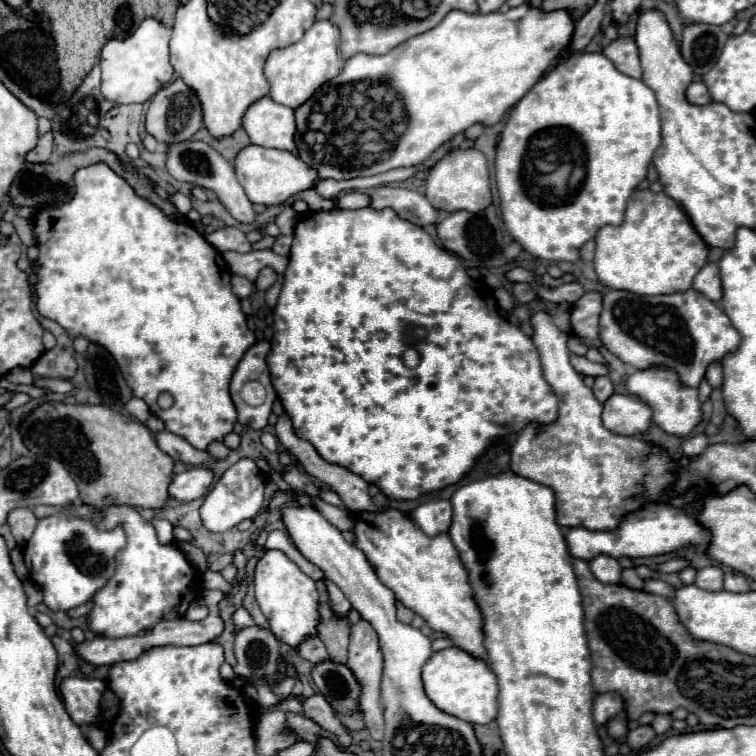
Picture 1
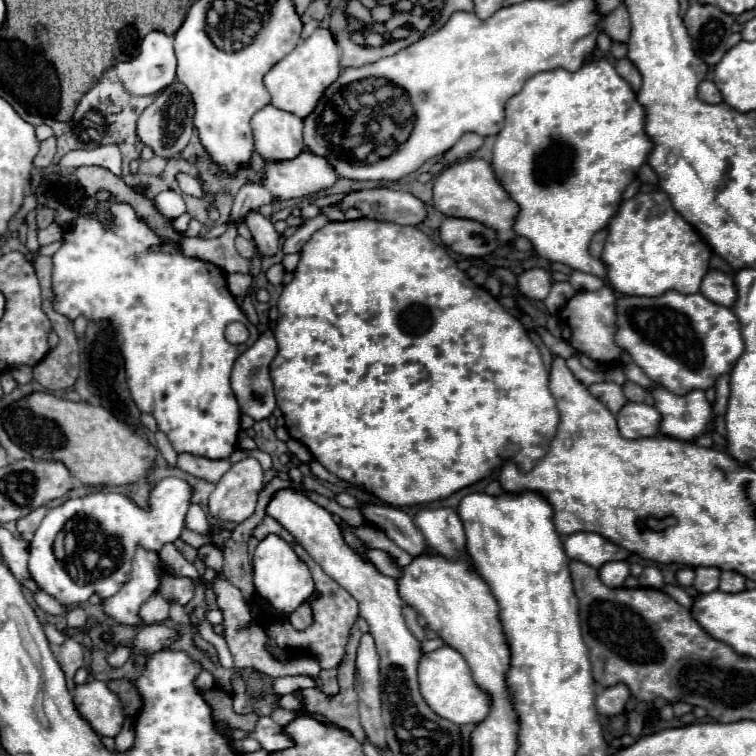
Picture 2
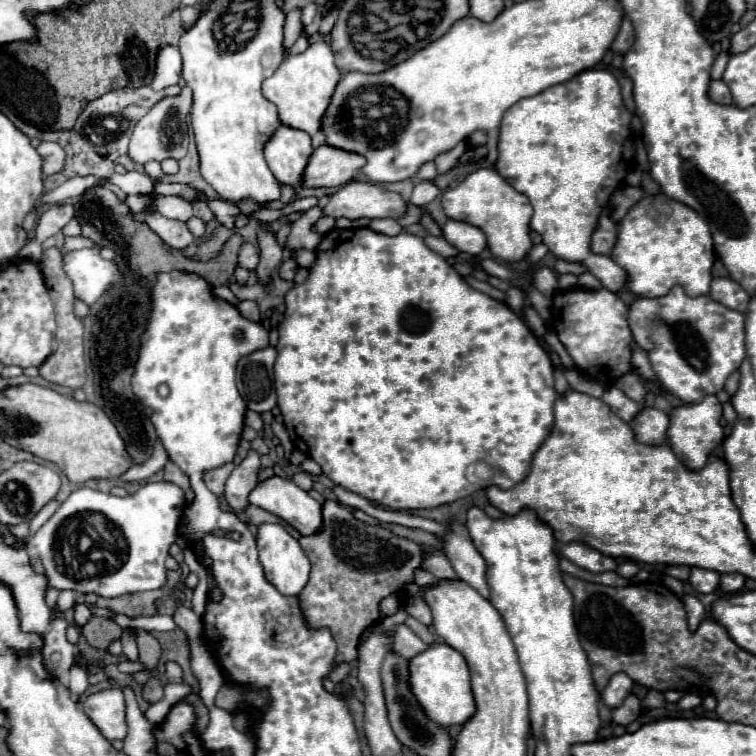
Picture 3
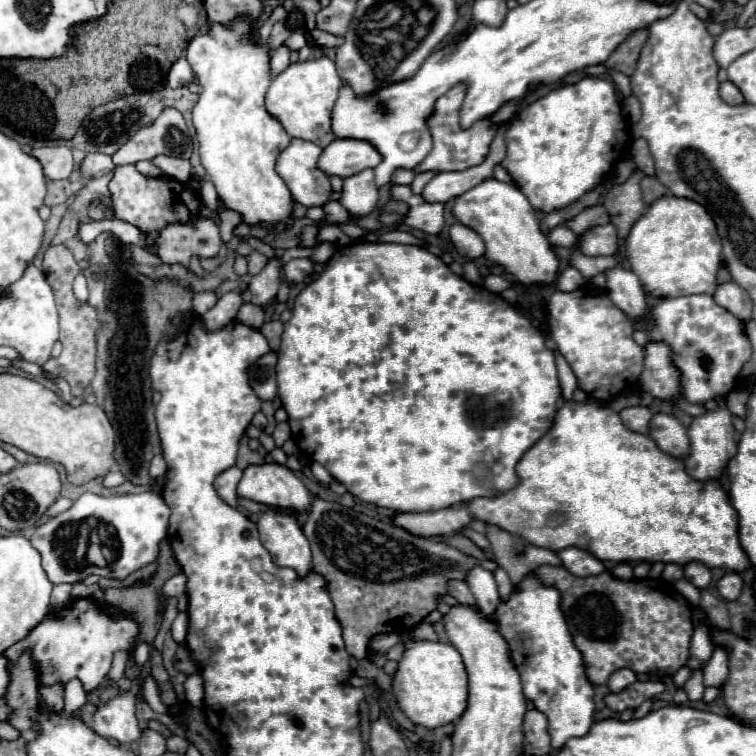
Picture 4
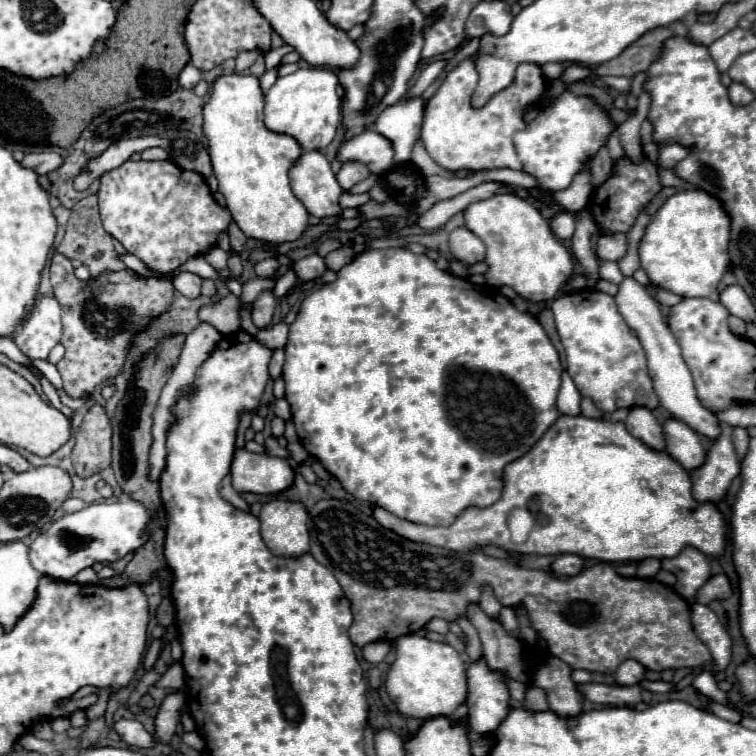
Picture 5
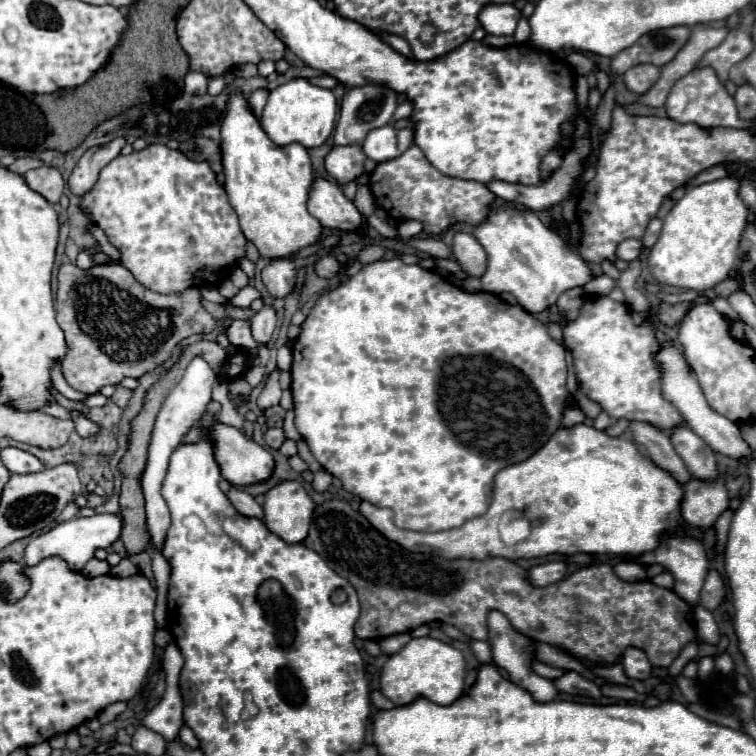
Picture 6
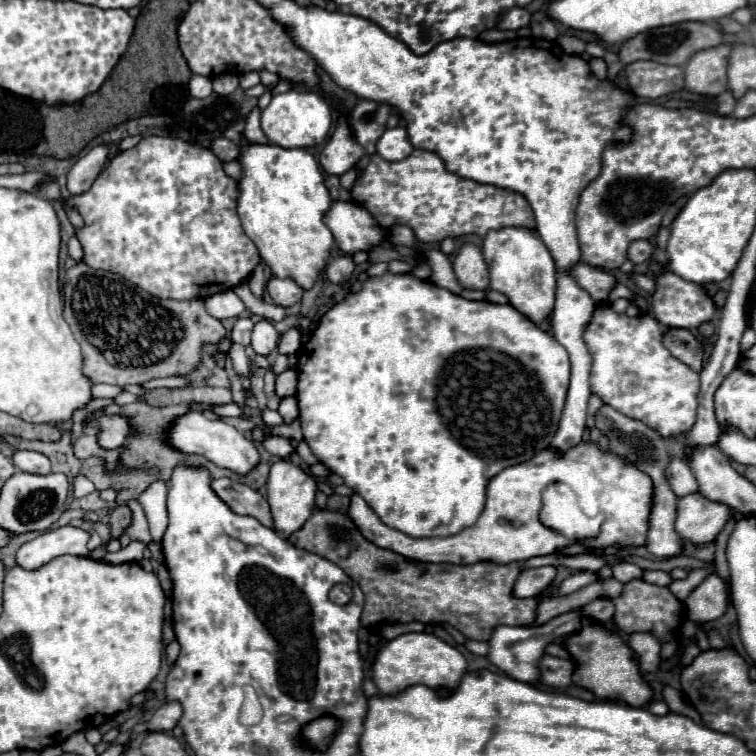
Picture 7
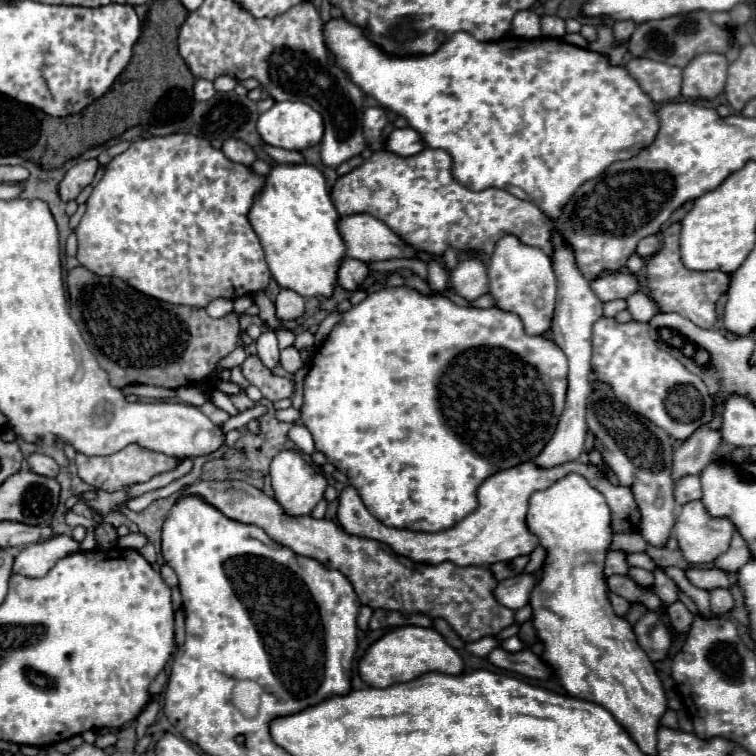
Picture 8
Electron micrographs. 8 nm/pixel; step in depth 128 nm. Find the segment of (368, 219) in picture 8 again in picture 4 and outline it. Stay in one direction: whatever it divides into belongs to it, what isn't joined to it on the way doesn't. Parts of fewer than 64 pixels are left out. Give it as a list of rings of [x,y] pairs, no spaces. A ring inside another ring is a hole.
[[[294,138],[276,160],[276,172],[286,182],[294,200],[306,208],[326,206],[332,196],[330,176],[318,168],[320,154],[320,146]]]

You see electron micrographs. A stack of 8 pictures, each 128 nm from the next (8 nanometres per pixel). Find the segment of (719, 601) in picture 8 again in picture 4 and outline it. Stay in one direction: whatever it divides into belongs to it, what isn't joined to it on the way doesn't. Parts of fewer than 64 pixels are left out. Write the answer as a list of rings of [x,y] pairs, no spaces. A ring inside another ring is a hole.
[[[730,572],[726,574],[720,582],[718,582],[718,592],[722,598],[726,600],[736,600],[740,596],[740,590],[742,590],[742,578],[740,574],[736,572]],[[678,580],[678,582],[674,582],[674,588],[692,604],[692,606],[698,606],[698,602],[700,602],[700,590],[696,588],[696,586],[692,586],[692,584],[688,584],[688,580]]]

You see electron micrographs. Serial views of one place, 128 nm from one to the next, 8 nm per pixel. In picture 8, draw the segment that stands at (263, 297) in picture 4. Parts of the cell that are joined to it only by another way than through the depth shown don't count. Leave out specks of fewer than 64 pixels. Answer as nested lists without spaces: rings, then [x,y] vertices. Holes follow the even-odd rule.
[[[264,332],[258,340],[258,356],[262,360],[262,364],[268,370],[274,370],[280,364],[280,350],[278,350],[278,342],[276,342],[276,334],[274,332]]]

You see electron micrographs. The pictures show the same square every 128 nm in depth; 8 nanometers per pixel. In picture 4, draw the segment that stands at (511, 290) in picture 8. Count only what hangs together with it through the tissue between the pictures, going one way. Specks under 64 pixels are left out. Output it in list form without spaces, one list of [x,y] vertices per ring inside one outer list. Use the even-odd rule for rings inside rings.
[[[494,178],[484,180],[476,188],[458,196],[452,212],[460,224],[472,228],[484,240],[486,258],[504,270],[504,278],[508,282],[534,286],[552,284],[556,280],[560,260],[548,238],[542,234],[532,204],[528,204],[528,198],[516,186]]]

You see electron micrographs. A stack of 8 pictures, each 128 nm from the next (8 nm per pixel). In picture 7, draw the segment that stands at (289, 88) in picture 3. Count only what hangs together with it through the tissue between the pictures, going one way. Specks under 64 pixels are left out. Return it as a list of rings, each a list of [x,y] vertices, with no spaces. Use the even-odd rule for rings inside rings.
[[[288,90],[284,94],[272,96],[272,102],[262,110],[262,130],[266,138],[282,148],[310,148],[326,140],[332,124],[332,112],[328,102],[314,92]]]

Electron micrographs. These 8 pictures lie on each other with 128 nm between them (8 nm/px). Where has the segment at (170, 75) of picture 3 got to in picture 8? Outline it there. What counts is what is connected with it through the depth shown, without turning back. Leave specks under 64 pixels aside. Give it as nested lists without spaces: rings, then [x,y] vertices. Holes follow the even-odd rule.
[[[196,80],[194,84],[194,100],[196,102],[204,102],[204,100],[210,100],[214,96],[214,86],[210,80]]]

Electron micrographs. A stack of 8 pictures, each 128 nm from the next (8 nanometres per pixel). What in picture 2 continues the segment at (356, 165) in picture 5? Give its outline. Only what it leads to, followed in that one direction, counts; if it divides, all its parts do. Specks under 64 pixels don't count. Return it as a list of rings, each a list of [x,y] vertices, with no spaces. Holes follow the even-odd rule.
[[[390,188],[356,190],[356,192],[346,194],[336,206],[342,212],[356,208],[366,218],[394,222],[394,224],[416,226],[426,218],[424,202],[414,198],[410,192],[390,190]],[[318,214],[316,218],[306,220],[306,222],[284,242],[284,252],[286,252],[286,254],[292,254],[292,252],[302,250],[302,246],[310,240],[310,236],[312,236],[316,230],[320,230],[322,226],[326,226],[328,222],[330,222],[330,218],[328,218],[326,214]]]

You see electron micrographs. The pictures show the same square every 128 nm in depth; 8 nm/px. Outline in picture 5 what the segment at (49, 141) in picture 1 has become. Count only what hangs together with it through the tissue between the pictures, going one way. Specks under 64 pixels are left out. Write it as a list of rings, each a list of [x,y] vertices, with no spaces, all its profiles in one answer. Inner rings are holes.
[[[46,152],[46,154],[26,154],[24,160],[20,162],[24,168],[30,168],[38,174],[48,174],[52,170],[56,170],[62,164],[62,158],[58,154]]]

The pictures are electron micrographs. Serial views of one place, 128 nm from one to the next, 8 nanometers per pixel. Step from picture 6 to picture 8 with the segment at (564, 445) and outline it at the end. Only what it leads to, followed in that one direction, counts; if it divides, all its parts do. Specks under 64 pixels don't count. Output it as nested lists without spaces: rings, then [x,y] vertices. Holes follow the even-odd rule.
[[[524,462],[508,470],[500,470],[494,476],[486,478],[484,484],[478,488],[478,506],[472,514],[468,514],[464,520],[454,524],[452,528],[440,530],[440,532],[416,532],[416,530],[400,530],[400,528],[390,528],[384,526],[378,518],[374,518],[368,508],[364,506],[358,490],[354,486],[346,486],[340,492],[340,502],[338,502],[338,524],[354,536],[378,540],[382,544],[388,544],[396,554],[406,556],[414,562],[424,562],[424,564],[440,564],[440,562],[452,562],[456,566],[490,566],[494,562],[504,562],[512,560],[522,554],[530,554],[534,546],[538,546],[536,536],[532,536],[526,528],[526,510],[528,510],[528,500],[534,492],[548,488],[568,472],[580,472],[590,480],[590,484],[604,494],[608,500],[608,506],[612,510],[612,528],[614,532],[626,532],[626,530],[636,530],[640,522],[640,512],[636,508],[634,496],[630,488],[624,486],[614,486],[608,482],[606,476],[596,466],[584,466],[580,462],[568,462],[564,466],[548,468],[542,470],[534,462]]]

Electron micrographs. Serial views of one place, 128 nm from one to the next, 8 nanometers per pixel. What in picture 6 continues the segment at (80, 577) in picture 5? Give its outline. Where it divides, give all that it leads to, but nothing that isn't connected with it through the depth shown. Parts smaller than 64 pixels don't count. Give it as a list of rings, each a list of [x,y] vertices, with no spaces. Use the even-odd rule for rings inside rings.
[[[92,558],[82,570],[82,574],[88,574],[88,576],[100,576],[100,574],[108,574],[108,572],[110,572],[110,564],[106,560],[98,560],[98,558]]]

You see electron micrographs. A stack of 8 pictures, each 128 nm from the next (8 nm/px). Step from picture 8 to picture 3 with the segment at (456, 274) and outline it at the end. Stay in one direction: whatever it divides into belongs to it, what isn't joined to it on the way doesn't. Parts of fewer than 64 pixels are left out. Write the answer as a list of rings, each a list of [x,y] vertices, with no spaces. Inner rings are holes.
[[[448,220],[444,230],[444,238],[462,252],[468,252],[472,256],[480,254],[486,248],[486,236],[484,232],[480,232],[480,228],[466,224],[466,222],[456,222],[456,220]]]

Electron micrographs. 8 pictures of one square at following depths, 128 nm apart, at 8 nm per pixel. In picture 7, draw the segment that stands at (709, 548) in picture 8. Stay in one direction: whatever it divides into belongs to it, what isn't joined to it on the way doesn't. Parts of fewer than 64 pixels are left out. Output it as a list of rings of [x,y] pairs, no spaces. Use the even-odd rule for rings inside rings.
[[[688,494],[678,500],[676,532],[692,544],[714,542],[730,518],[730,508],[706,500],[704,496]]]

